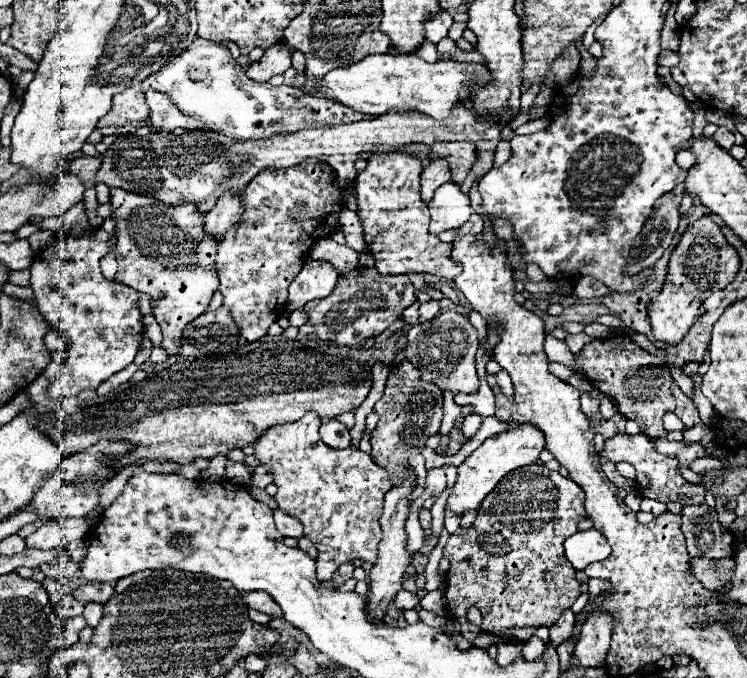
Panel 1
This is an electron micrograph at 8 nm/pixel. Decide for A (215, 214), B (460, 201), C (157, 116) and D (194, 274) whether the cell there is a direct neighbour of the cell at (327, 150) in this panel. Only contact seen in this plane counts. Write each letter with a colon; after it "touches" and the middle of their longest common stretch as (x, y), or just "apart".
A: touches (219, 198)
B: touches (462, 190)
C: touches (137, 129)
D: touches (158, 199)

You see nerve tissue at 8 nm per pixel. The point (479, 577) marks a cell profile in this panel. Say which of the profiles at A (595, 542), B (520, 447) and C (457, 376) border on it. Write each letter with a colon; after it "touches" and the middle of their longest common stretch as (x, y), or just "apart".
A: touches (564, 550)
B: touches (502, 480)
C: apart

